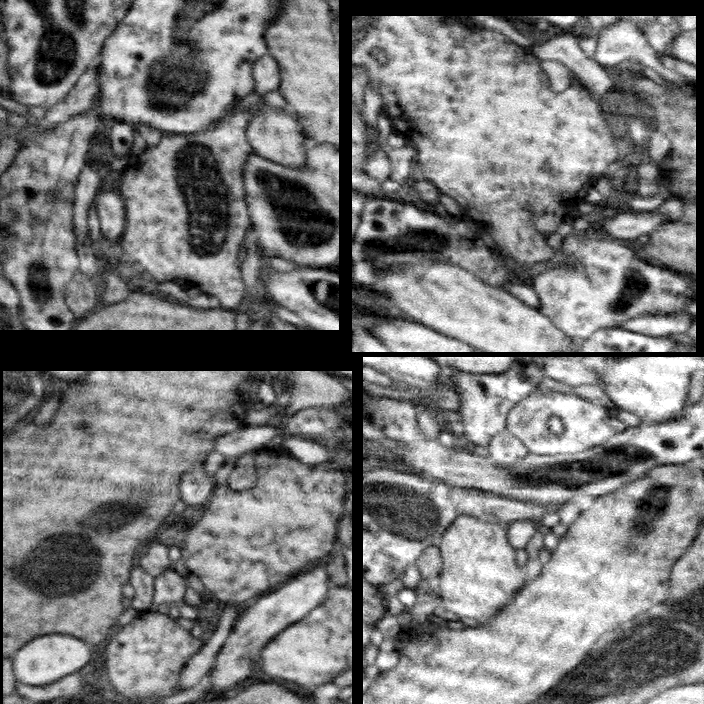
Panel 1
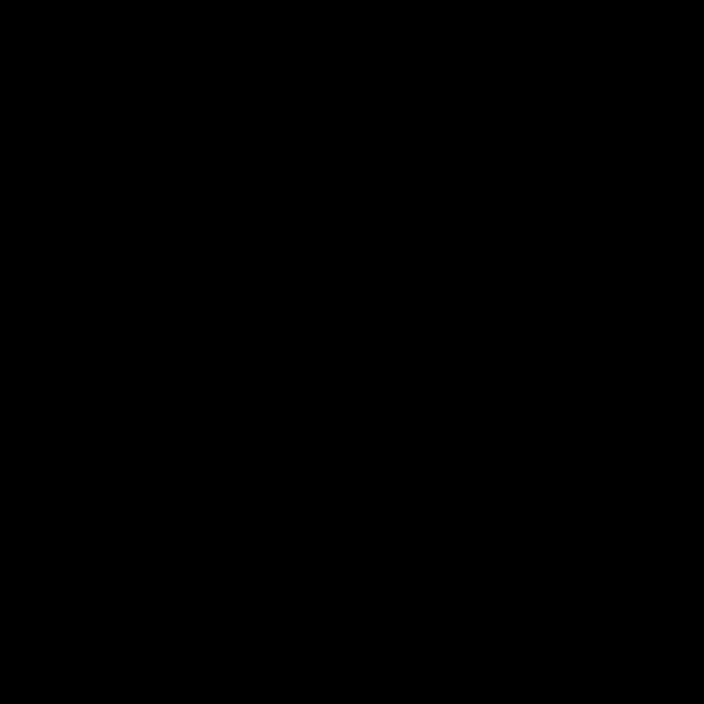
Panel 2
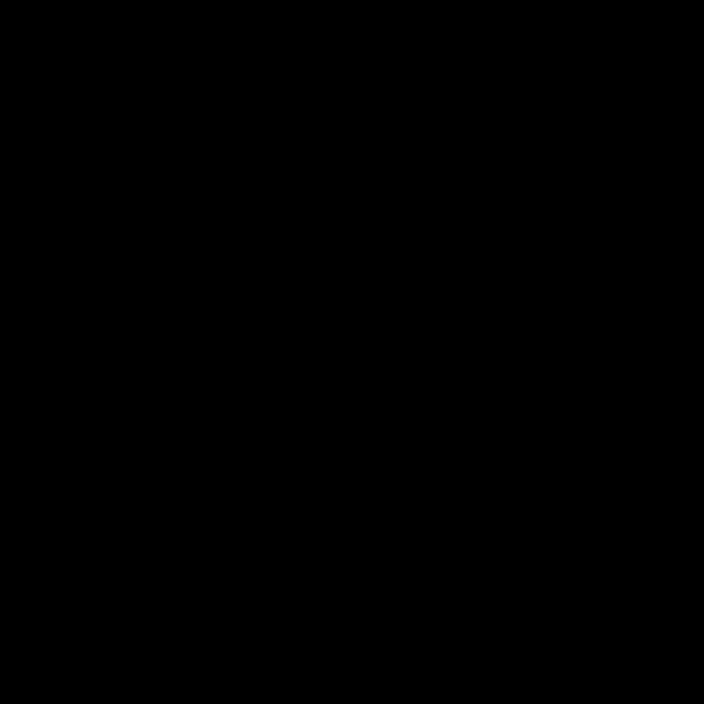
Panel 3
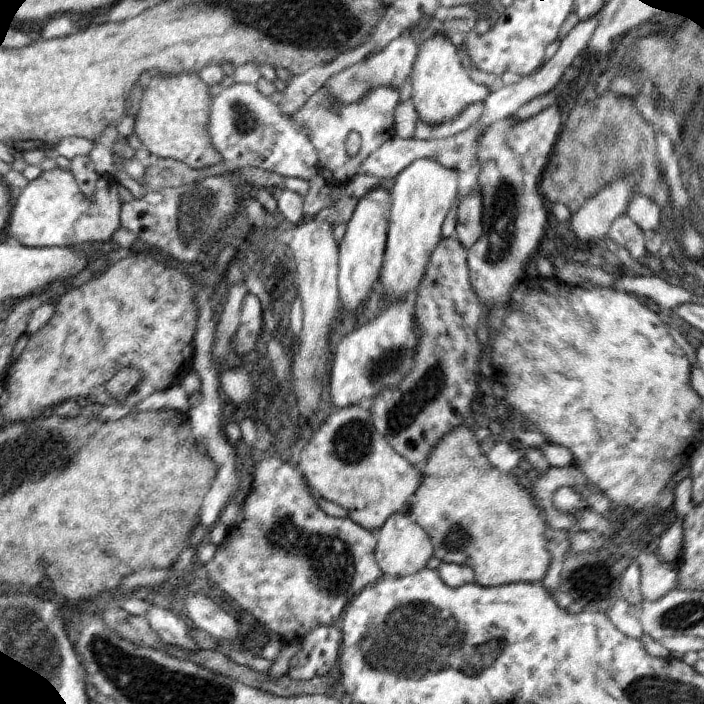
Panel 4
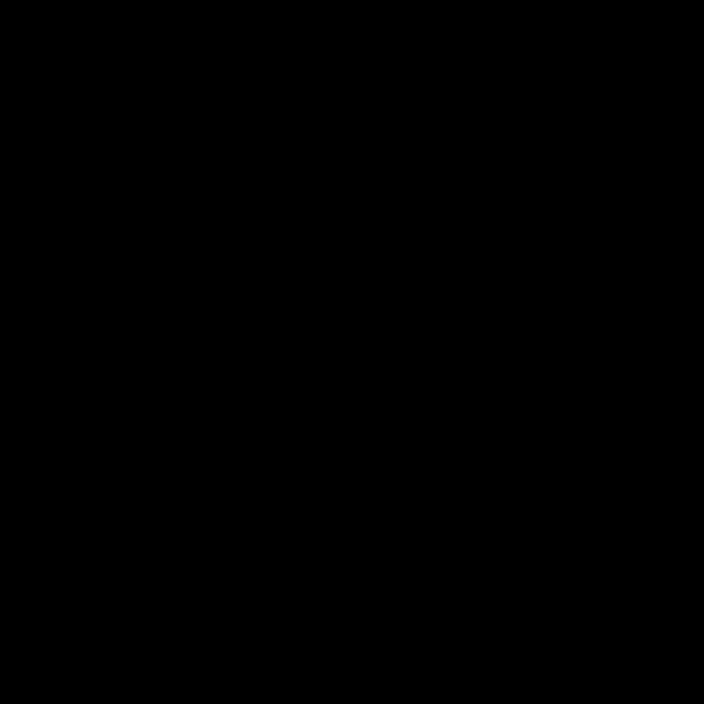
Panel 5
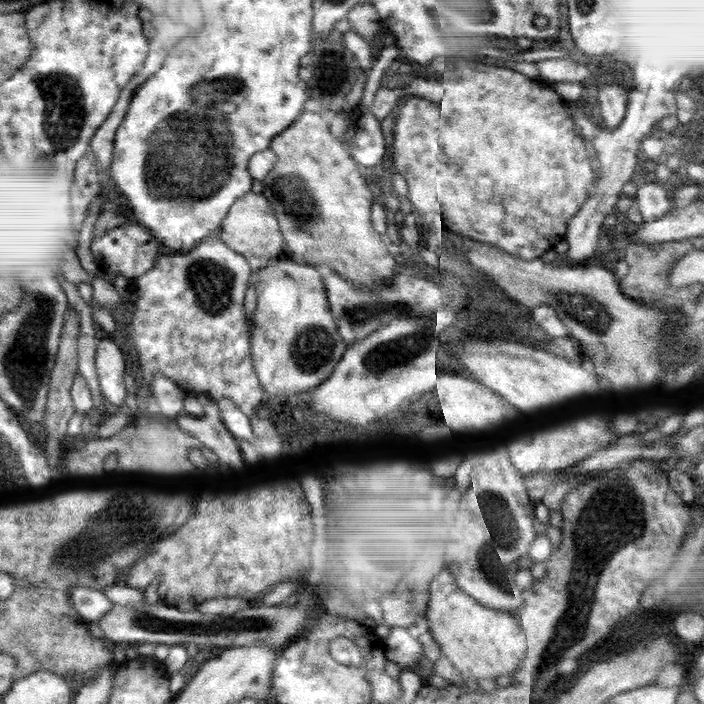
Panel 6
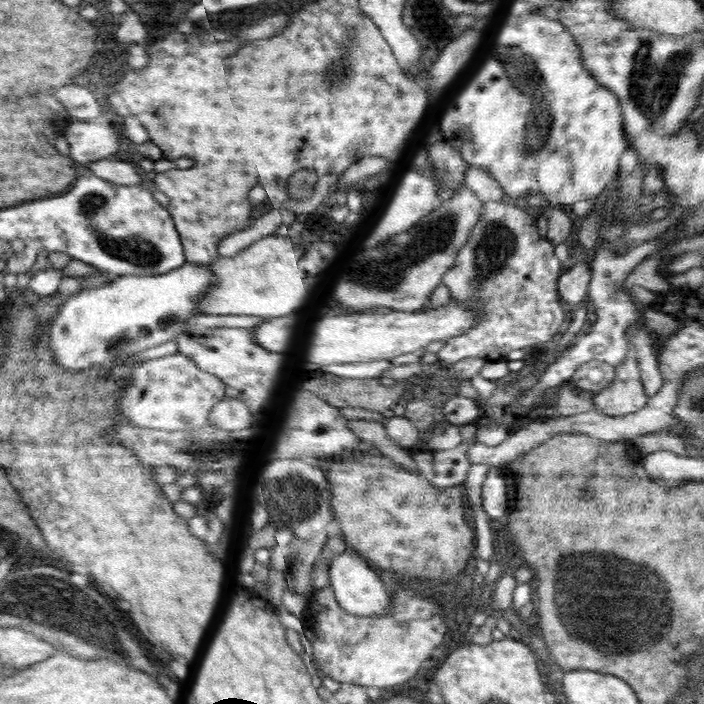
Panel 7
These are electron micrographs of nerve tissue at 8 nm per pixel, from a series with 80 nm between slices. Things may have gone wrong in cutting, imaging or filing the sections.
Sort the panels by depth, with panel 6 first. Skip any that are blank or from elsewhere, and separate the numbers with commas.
6, 4, 1, 7

